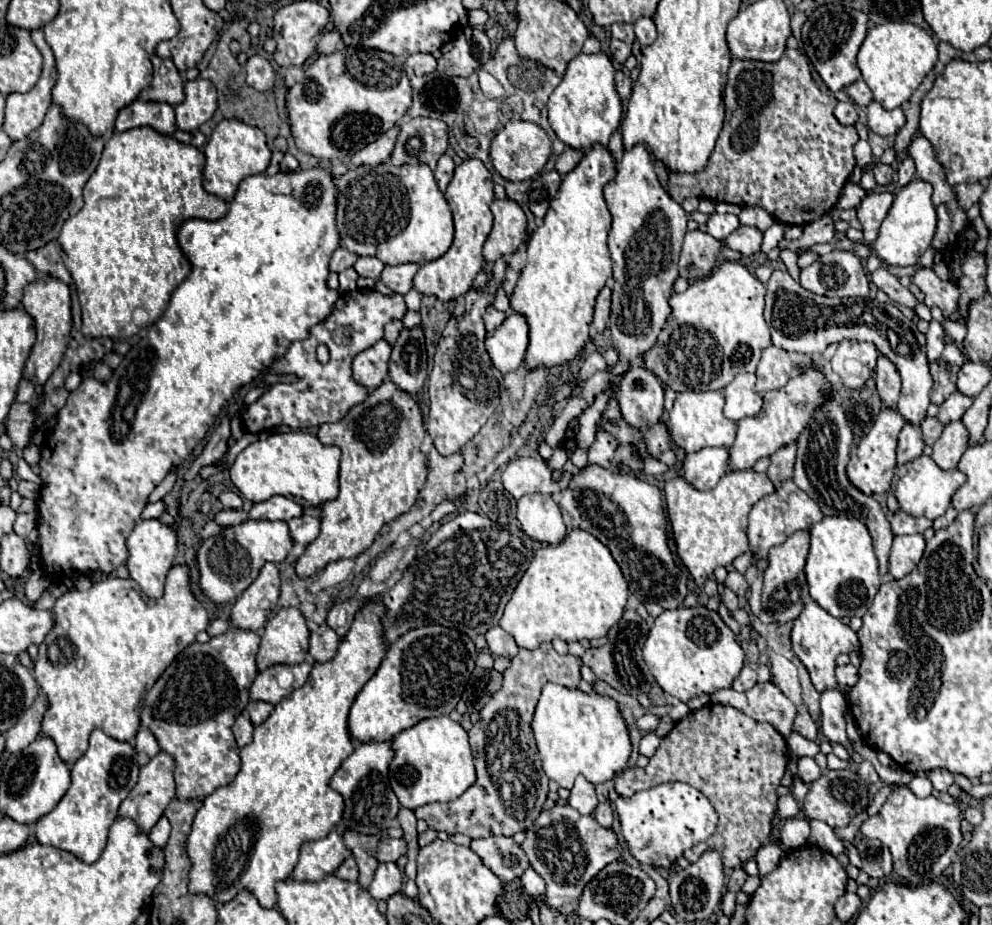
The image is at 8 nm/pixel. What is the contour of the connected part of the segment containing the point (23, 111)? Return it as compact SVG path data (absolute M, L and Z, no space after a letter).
M36 29L32 31L32 41L38 47L38 51L44 57L42 75L38 83L28 93L12 93L6 99L6 119L4 119L4 131L10 135L10 139L24 139L30 131L38 129L44 121L44 115L48 107L52 105L52 89L58 77L58 71L54 67L54 55L44 41L44 31Z

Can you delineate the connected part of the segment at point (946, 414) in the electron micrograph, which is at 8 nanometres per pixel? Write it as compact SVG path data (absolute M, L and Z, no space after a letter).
M954 393L950 395L950 399L946 399L942 405L940 405L940 413L938 413L938 419L942 425L948 425L948 421L958 421L962 419L964 411L970 407L974 399L968 397L968 395L962 395L962 393Z

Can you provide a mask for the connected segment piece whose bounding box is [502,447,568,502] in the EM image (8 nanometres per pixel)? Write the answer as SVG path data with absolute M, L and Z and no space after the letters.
M562 447L554 449L552 459L546 463L542 457L514 459L508 463L508 467L502 473L502 485L514 499L520 499L522 495L530 493L542 493L542 495L551 495L556 502L559 502L559 493L564 487L560 487L558 482L554 483L550 475L554 469L562 469L566 461L568 455Z

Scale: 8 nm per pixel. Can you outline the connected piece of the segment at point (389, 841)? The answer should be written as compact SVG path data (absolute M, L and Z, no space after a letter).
M384 837L378 845L378 861L396 861L400 855L406 855L408 845L404 839Z

